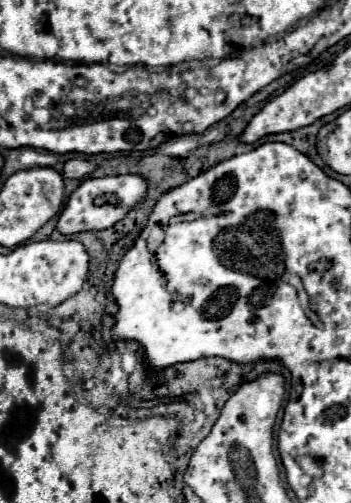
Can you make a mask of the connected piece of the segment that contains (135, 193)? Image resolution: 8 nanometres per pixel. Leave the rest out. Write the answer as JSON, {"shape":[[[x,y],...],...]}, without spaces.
{"shape":[[[141,174],[87,178],[67,200],[65,210],[61,212],[61,218],[57,222],[57,230],[61,234],[70,236],[83,231],[111,228],[115,222],[123,220],[135,204],[147,198],[147,190],[149,190],[149,182]]]}

